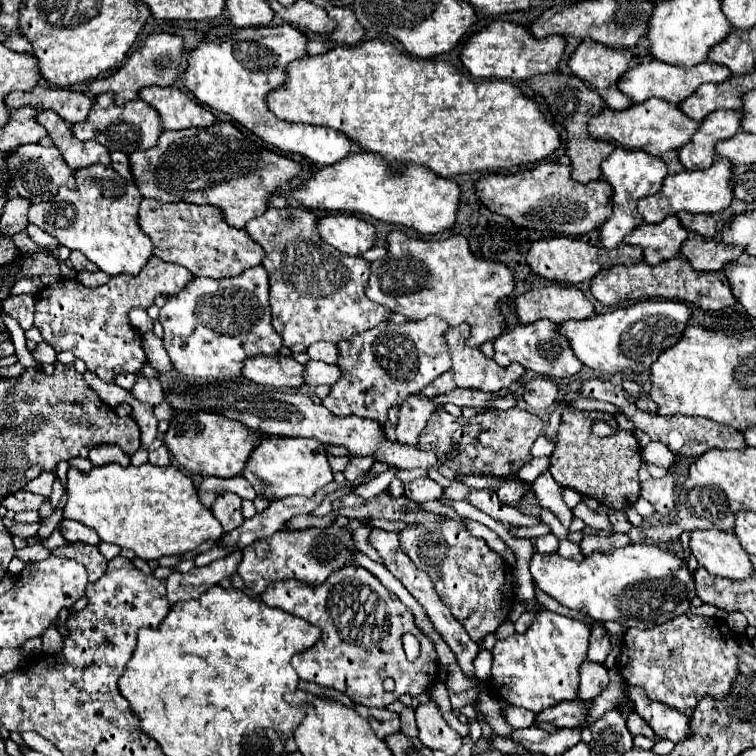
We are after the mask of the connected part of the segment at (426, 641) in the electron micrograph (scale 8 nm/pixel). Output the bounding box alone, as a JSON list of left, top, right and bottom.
[260,564,440,708]

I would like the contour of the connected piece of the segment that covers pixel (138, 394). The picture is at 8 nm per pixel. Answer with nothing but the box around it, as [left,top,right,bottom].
[130,378,164,406]

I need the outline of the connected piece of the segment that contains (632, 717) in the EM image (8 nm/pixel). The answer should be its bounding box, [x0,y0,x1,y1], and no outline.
[626,712,656,738]

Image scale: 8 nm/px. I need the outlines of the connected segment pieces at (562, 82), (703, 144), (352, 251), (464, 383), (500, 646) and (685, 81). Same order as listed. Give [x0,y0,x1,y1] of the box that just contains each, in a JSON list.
[[526,72,616,184],[678,110,742,170],[318,214,376,256],[446,324,524,392],[488,610,590,714],[618,60,730,104]]

